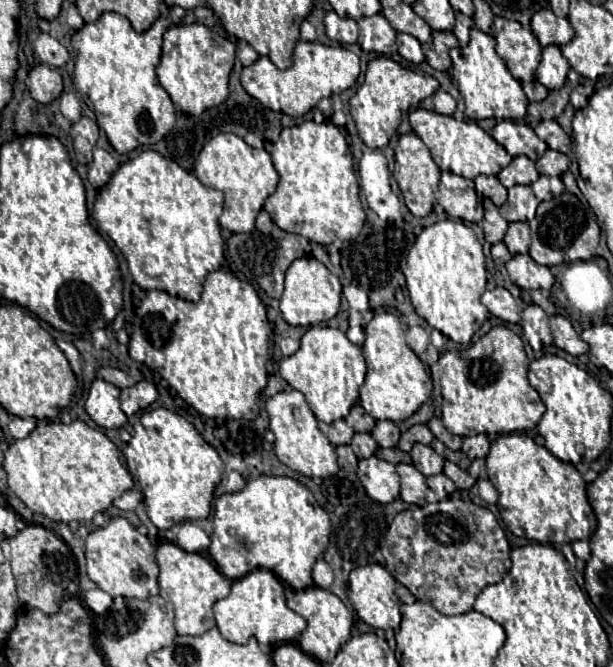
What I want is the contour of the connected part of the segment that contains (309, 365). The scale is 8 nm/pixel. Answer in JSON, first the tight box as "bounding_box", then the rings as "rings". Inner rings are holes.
{"bounding_box":[279,325,365,423],"rings":[[[315,325],[301,337],[299,351],[281,359],[279,371],[293,389],[305,395],[319,421],[333,423],[337,419],[345,419],[349,409],[359,401],[359,387],[365,379],[365,359],[361,349],[353,345],[343,331]]]}

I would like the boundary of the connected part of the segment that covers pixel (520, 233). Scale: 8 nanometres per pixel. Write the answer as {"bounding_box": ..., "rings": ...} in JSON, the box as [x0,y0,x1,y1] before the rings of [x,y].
{"bounding_box":[505,223,531,255],"rings":[[[509,223],[509,231],[505,235],[505,245],[507,249],[517,255],[517,253],[527,253],[531,245],[529,237],[529,225],[527,223]]]}

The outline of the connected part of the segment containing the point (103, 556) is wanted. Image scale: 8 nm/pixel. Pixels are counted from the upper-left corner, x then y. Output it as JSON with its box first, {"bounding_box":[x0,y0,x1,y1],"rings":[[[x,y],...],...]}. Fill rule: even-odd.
{"bounding_box":[85,517,159,599],"rings":[[[115,517],[107,527],[95,529],[89,533],[85,541],[85,557],[87,557],[87,575],[99,589],[109,593],[111,597],[135,597],[147,599],[159,593],[159,565],[155,561],[156,548],[141,535],[135,527],[129,525],[125,517]]]}

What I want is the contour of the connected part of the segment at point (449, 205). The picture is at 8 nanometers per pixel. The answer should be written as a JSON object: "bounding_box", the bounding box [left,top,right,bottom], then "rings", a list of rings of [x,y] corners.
{"bounding_box":[435,171,484,223],"rings":[[[443,171],[435,199],[447,211],[447,215],[455,219],[478,223],[484,217],[484,209],[477,196],[475,183],[455,173]]]}

